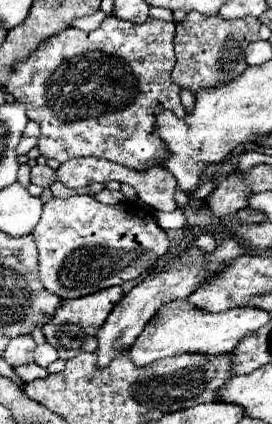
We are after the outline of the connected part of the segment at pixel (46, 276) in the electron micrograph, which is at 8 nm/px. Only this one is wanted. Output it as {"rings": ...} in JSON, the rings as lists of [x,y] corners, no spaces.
{"rings":[[[79,195],[69,199],[53,197],[49,203],[43,205],[43,215],[33,231],[33,237],[39,249],[41,283],[45,285],[47,291],[59,295],[61,299],[85,297],[101,289],[133,281],[169,251],[167,233],[155,223],[149,211],[139,209],[129,201],[117,205],[103,205],[95,201],[91,195]]]}

